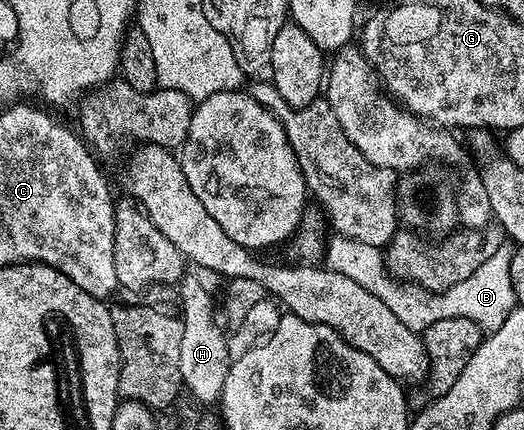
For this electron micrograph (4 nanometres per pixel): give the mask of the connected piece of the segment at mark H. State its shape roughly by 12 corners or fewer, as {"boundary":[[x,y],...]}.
{"boundary":[[180,289],[180,372],[202,404],[221,397],[232,360],[213,295]]}

